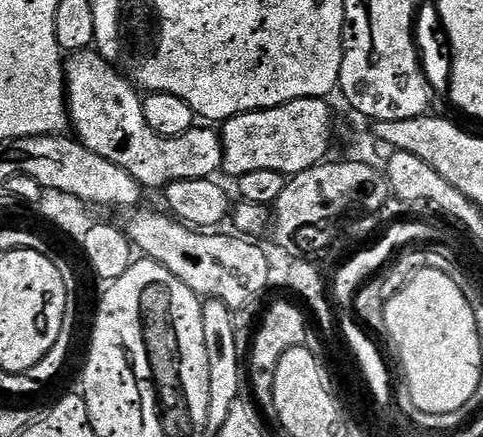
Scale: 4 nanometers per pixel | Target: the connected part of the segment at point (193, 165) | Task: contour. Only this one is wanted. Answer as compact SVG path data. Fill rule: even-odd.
M93 48L70 53L64 59L67 114L71 119L71 126L77 129L76 137L84 142L85 147L91 152L95 152L106 158L111 164L123 168L142 188L148 188L148 186L165 188L170 182L212 179L213 173L222 169L221 139L218 131L213 128L205 128L209 130L194 128L179 138L162 138L147 124L142 95L137 95L138 87L136 85L133 87L109 62L112 61L106 55Z

